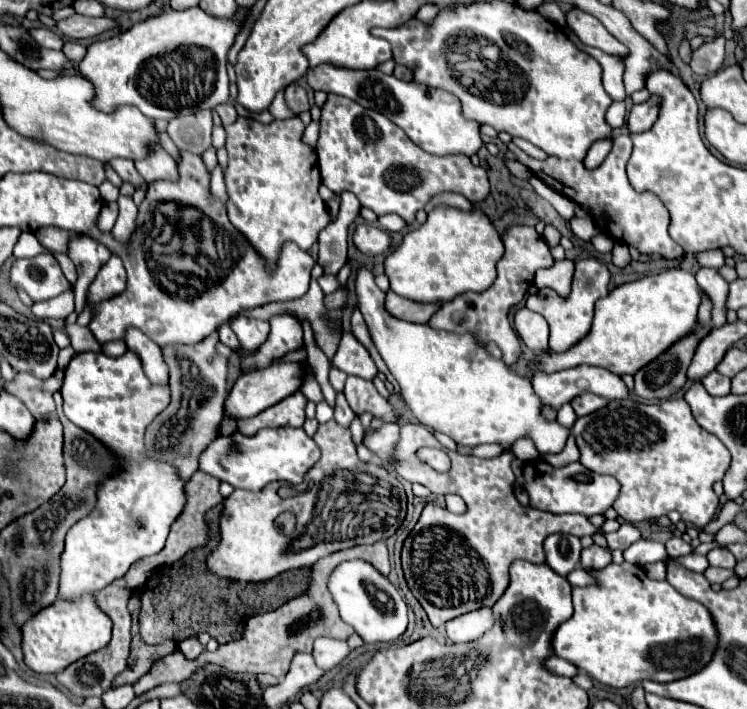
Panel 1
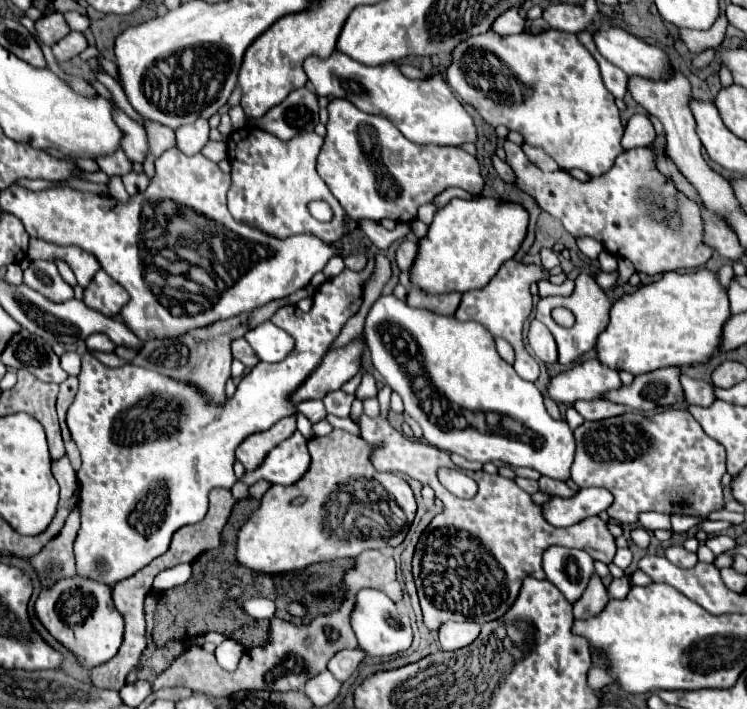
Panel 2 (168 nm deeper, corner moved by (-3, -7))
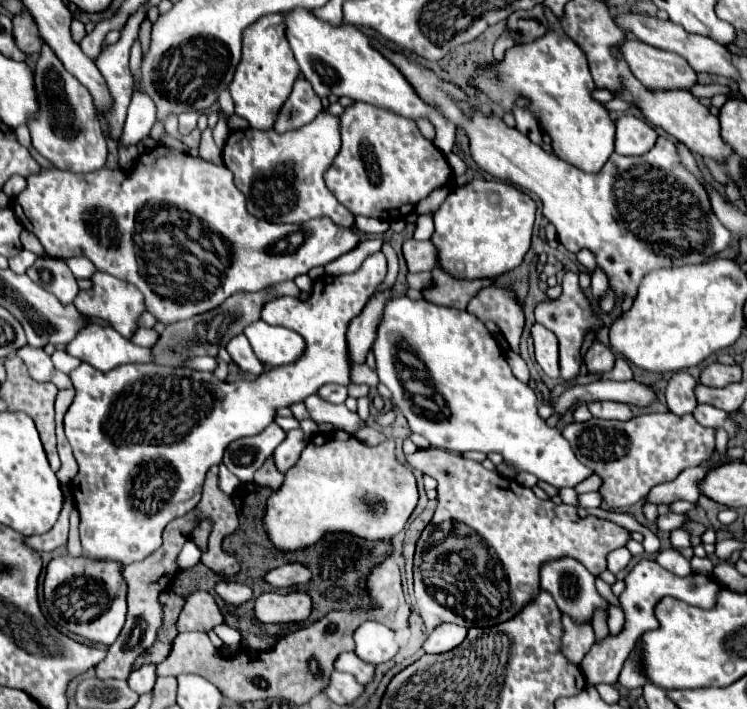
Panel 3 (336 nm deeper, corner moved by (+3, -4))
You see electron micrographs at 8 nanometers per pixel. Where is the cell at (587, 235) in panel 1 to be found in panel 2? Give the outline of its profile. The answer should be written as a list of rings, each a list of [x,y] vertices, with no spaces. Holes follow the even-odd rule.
[[[579,238],[579,240],[577,240],[577,246],[579,246],[579,250],[581,250],[587,258],[591,258],[591,260],[597,260],[599,252],[603,250],[603,246],[601,246],[597,240],[593,240],[593,238]]]

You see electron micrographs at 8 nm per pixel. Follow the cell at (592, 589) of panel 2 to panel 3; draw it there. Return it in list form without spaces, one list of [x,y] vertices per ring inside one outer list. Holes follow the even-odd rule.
[[[563,615],[563,627],[565,627],[565,635],[563,635],[561,649],[565,651],[565,655],[569,655],[569,659],[573,659],[573,663],[579,665],[585,653],[595,643],[593,625],[589,621],[577,623],[569,615]]]

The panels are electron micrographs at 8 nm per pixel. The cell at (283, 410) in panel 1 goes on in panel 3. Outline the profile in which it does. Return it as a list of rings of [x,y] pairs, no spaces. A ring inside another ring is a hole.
[[[271,423],[263,433],[255,437],[233,441],[225,449],[223,463],[235,477],[239,477],[241,483],[251,483],[253,473],[271,457],[271,453],[283,439],[285,431],[277,423]]]

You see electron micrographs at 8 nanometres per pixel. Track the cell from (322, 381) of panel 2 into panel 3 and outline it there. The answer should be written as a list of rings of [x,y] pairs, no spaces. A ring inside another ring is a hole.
[[[389,291],[375,295],[363,309],[361,315],[357,315],[347,329],[347,351],[349,351],[349,363],[357,365],[363,363],[371,345],[373,345],[373,331],[377,331],[377,315],[381,315],[381,307],[385,305],[385,299],[389,297]]]

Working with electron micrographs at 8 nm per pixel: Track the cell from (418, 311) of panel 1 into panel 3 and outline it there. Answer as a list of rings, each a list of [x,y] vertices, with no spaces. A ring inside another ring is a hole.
[[[437,267],[431,273],[431,287],[423,289],[423,297],[429,303],[465,309],[469,299],[485,285],[489,285],[489,279],[477,279],[477,281],[457,281],[449,279],[445,273],[441,273]]]

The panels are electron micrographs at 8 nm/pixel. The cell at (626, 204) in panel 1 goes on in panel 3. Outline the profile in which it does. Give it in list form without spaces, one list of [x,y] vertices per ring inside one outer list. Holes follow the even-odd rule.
[[[379,43],[373,45],[407,75],[421,99],[439,107],[449,121],[467,131],[471,151],[475,153],[473,161],[483,171],[527,189],[541,199],[543,215],[555,225],[559,241],[567,251],[577,253],[587,247],[595,253],[597,265],[607,271],[617,297],[635,297],[641,279],[653,269],[703,263],[723,251],[731,241],[731,233],[709,209],[705,189],[681,167],[675,143],[669,137],[657,137],[653,149],[641,157],[619,157],[613,153],[599,173],[583,173],[545,153],[539,145],[531,143],[529,137],[507,127],[499,117],[485,117],[475,109],[473,119],[467,119],[451,101],[453,97],[467,101],[459,87],[441,81],[431,69],[425,69],[401,53],[391,53]]]

